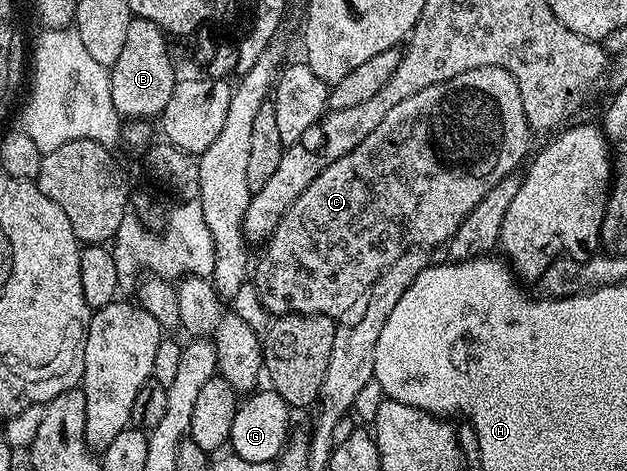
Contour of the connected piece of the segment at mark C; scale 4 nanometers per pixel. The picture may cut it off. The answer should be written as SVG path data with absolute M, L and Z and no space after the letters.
M496 66L473 68L444 82L433 84L429 88L421 88L421 92L413 92L413 96L405 96L401 104L393 104L393 108L389 108L385 120L381 120L381 124L377 124L377 128L373 128L373 132L369 132L369 136L365 136L365 140L361 140L361 144L357 144L353 152L341 156L341 160L333 160L333 164L329 164L329 168L325 168L325 172L321 172L317 180L313 180L313 184L309 184L309 188L305 188L305 192L301 192L301 196L297 196L297 200L283 213L277 228L262 247L264 250L259 263L256 266L254 263L253 266L253 285L259 293L260 304L271 316L323 314L326 318L338 320L345 312L355 310L363 301L367 289L397 260L401 260L401 256L416 248L439 245L442 247L450 242L459 225L465 220L465 216L469 216L469 212L477 208L477 204L489 193L493 184L518 171L515 169L518 168L519 161L523 157L524 159L528 157L527 145L530 144L531 137L533 131L527 124L525 104L521 104L521 88L517 80L513 80L513 76L505 72L505 68Z

